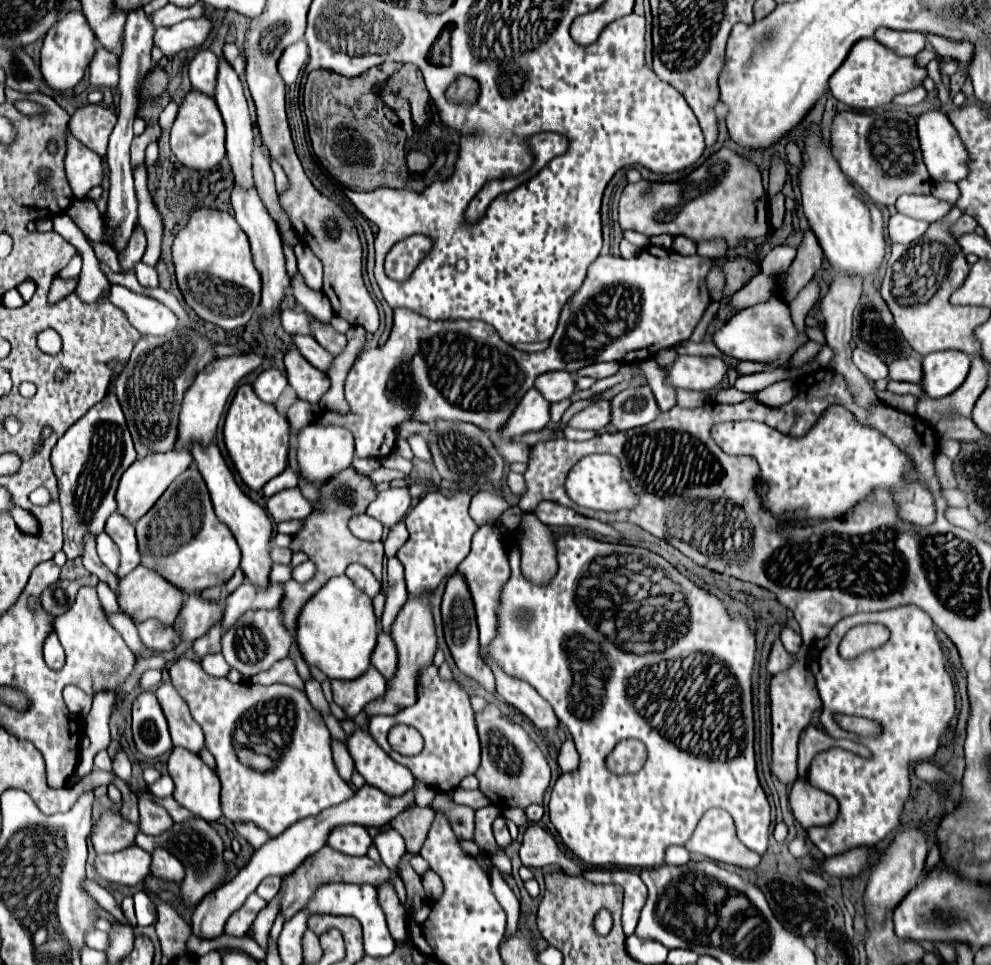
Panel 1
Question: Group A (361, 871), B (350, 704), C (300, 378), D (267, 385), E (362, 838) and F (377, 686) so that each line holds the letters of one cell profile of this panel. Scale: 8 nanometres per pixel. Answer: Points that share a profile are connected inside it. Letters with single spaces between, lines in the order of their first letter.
A
B F
C
D
E

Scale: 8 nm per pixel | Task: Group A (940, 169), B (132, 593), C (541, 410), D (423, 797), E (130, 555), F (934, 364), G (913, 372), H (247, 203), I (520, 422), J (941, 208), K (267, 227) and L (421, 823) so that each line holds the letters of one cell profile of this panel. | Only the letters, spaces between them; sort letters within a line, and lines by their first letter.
A
B
C I
D
E
F
G
H K
J
L

